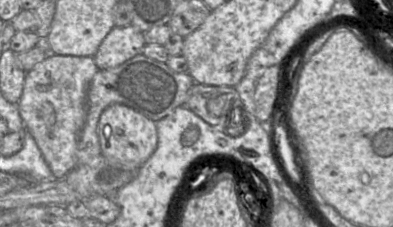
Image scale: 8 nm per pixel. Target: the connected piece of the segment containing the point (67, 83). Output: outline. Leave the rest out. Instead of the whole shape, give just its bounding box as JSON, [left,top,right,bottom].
[17,53,98,178]

